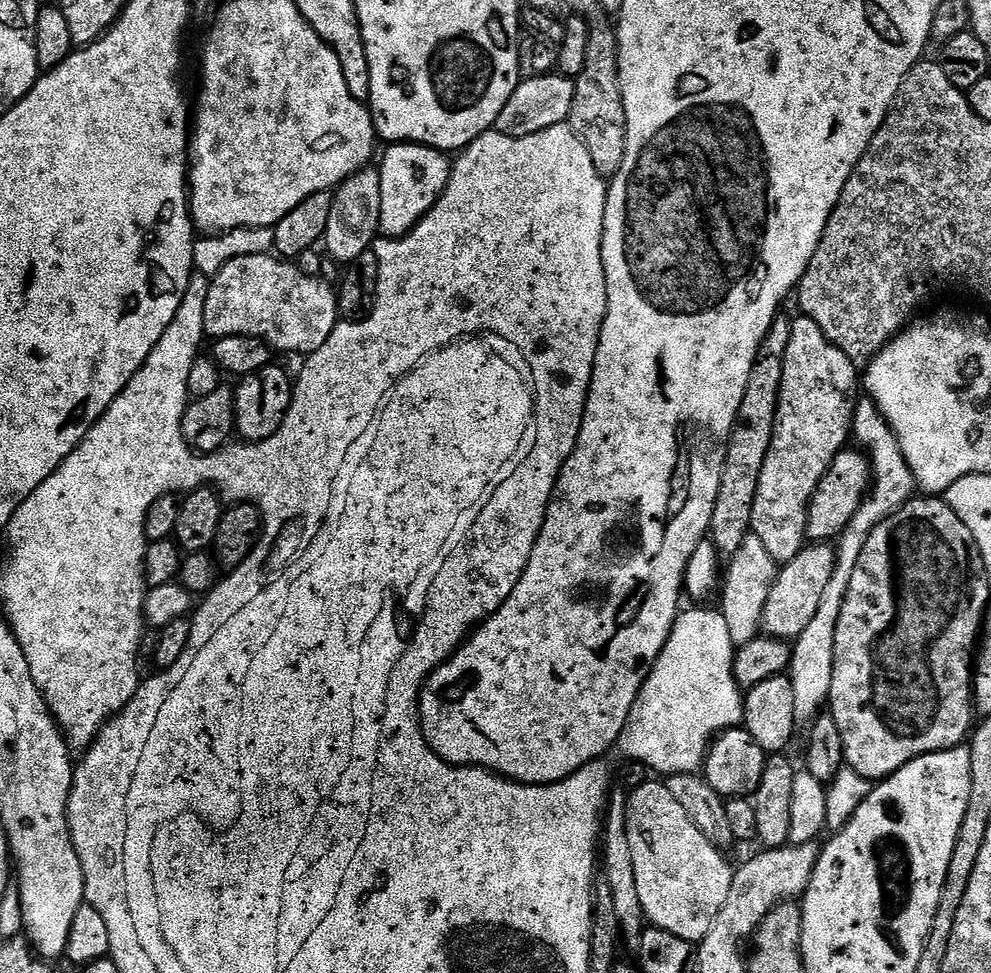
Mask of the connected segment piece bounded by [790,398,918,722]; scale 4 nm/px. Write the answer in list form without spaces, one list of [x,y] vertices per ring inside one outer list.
[[[864,398],[857,403],[856,413],[852,416],[851,439],[861,444],[857,445],[872,463],[872,486],[864,497],[858,514],[850,518],[846,530],[838,538],[835,545],[834,574],[822,593],[818,611],[810,621],[810,626],[806,626],[806,630],[802,630],[802,634],[791,645],[790,679],[794,686],[794,718],[797,722],[815,720],[828,703],[830,678],[834,678],[834,630],[838,626],[838,614],[842,614],[842,602],[850,586],[850,574],[854,574],[854,566],[858,566],[858,558],[862,554],[862,546],[866,546],[866,538],[870,538],[874,526],[893,516],[903,504],[913,499],[918,488],[914,474],[902,454],[902,446],[898,446],[898,438],[892,433],[892,427],[874,401]]]

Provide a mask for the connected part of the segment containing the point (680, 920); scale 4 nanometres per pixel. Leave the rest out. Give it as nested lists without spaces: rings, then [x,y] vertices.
[[[667,783],[660,784],[640,784],[636,789],[628,792],[628,809],[626,810],[626,834],[630,838],[630,850],[634,857],[634,879],[638,882],[638,899],[642,901],[642,910],[644,911],[645,921],[653,928],[661,928],[670,934],[674,934],[683,940],[699,942],[704,939],[705,934],[710,930],[710,926],[714,926],[714,922],[718,918],[718,914],[722,910],[722,906],[726,906],[726,894],[730,894],[730,886],[734,875],[734,864],[727,860],[725,853],[714,847],[706,838],[706,834],[702,834],[702,830],[698,830],[698,826],[694,826],[694,822],[690,822],[690,814],[686,814],[686,810],[682,810],[682,805],[674,799],[674,794],[670,794]]]

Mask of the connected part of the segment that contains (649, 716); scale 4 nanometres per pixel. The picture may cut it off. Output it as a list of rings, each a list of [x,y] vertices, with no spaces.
[[[685,607],[676,617],[670,638],[650,670],[615,746],[615,751],[621,752],[626,759],[637,760],[638,763],[661,772],[661,777],[664,778],[699,773],[703,769],[704,761],[708,759],[708,749],[711,748],[712,741],[720,733],[729,728],[739,728],[744,722],[744,698],[742,689],[734,678],[734,645],[730,630],[726,630],[726,618],[715,607],[692,607],[696,608]]]

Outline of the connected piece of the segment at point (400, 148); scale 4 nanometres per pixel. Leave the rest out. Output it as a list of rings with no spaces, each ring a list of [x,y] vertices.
[[[394,142],[387,148],[377,167],[381,191],[379,233],[385,239],[400,239],[437,204],[448,185],[452,162],[441,149],[428,145]]]

